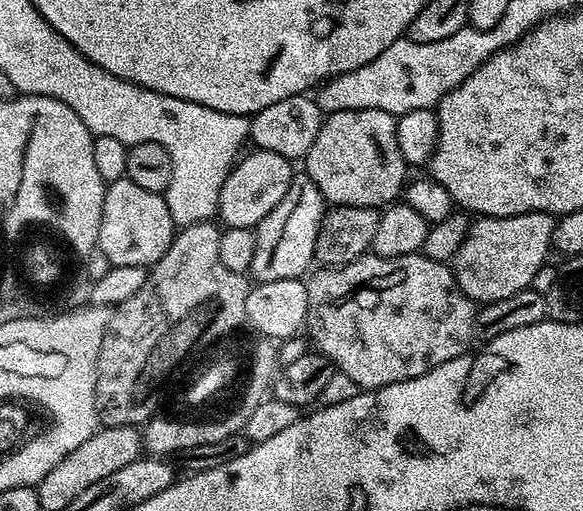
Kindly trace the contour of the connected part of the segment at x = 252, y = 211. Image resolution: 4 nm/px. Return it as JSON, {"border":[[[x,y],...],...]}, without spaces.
{"border":[[[251,150],[227,175],[219,199],[218,219],[227,228],[254,229],[282,202],[287,191],[291,189],[291,182],[297,175],[296,169],[291,168],[294,168],[292,161],[286,160],[281,154]]]}

